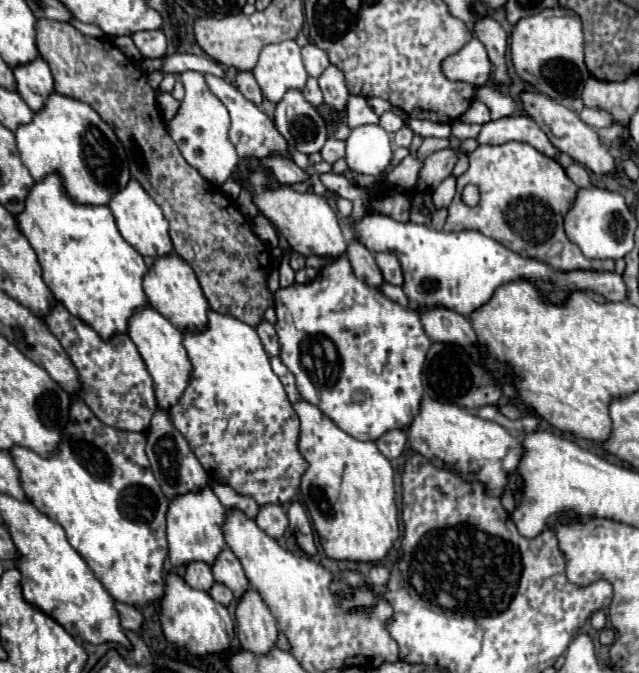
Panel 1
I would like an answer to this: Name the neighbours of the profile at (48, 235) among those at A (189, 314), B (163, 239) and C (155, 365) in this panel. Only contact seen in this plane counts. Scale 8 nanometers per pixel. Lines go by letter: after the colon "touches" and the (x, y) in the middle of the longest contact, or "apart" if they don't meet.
A: touches (143, 286)
B: touches (121, 233)
C: touches (132, 315)

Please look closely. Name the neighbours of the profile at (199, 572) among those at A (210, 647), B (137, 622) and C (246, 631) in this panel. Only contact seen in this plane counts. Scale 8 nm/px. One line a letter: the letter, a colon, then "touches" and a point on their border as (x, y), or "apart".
A: touches (191, 586)
B: apart
C: apart

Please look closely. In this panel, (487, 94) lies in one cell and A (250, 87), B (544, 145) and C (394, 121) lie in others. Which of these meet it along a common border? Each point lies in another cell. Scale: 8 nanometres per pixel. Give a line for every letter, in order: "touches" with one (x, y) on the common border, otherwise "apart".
A: apart
B: touches (502, 117)
C: apart

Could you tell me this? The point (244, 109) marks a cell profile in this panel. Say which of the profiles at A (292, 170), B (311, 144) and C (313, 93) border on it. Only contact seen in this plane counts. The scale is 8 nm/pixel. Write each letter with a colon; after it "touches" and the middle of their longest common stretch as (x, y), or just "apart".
A: touches (276, 156)
B: touches (281, 133)
C: apart

